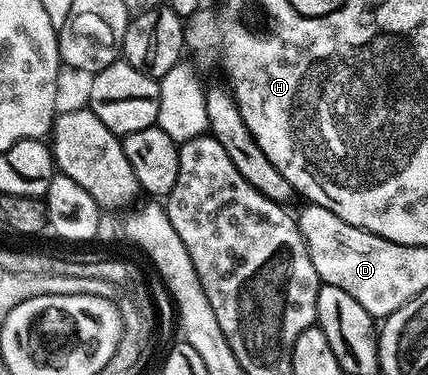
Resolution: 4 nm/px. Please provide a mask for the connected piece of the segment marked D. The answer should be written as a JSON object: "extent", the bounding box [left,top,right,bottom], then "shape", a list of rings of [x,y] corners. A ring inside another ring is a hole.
{"extent":[297,205,411,317],"shape":[[[314,205],[304,206],[303,212],[298,212],[297,222],[305,245],[309,249],[309,257],[313,261],[313,269],[317,269],[320,284],[336,287],[344,291],[360,312],[372,317],[386,317],[392,315],[401,305],[405,305],[411,299],[405,297],[405,291],[389,291],[389,255],[407,255],[407,245],[401,245],[397,241],[389,241],[377,233],[369,233],[360,227],[349,225],[337,217],[337,213],[329,213],[329,209]]]}

